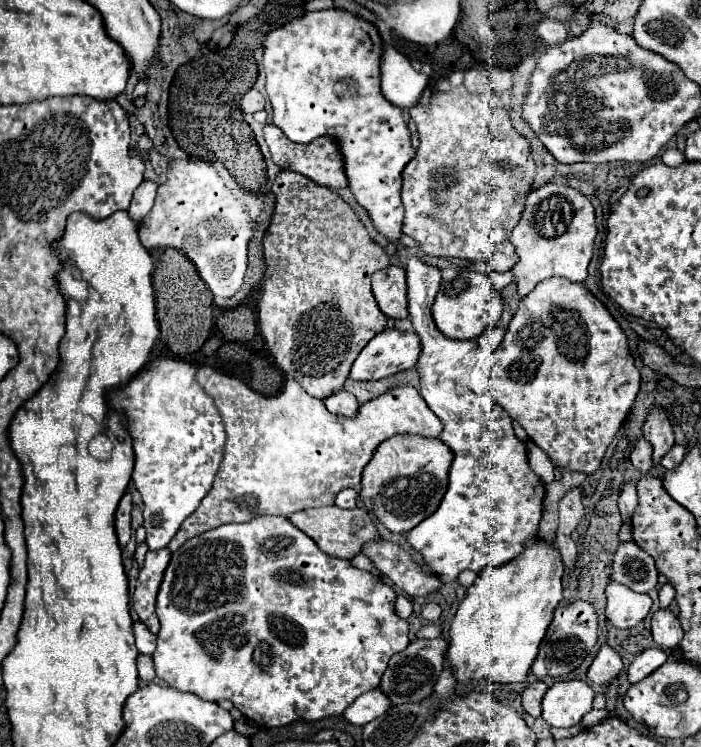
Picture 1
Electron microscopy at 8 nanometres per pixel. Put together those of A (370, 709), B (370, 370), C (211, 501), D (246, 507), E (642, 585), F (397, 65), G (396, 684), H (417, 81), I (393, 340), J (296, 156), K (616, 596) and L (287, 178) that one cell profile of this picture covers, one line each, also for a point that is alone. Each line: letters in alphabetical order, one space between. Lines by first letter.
A
B I
C D
E
F H
G
J
K
L

